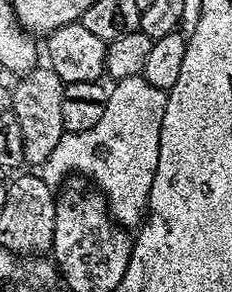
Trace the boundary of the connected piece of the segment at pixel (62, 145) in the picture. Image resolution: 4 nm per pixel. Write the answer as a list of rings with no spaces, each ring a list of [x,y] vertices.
[[[142,75],[118,79],[113,86],[108,90],[104,116],[97,125],[89,130],[64,131],[56,148],[41,164],[39,174],[51,189],[58,188],[72,174],[88,180],[91,178],[94,182],[92,184],[107,201],[108,214],[120,226],[133,229],[144,218],[149,189],[152,188],[153,177],[156,176],[157,160],[160,157],[161,123],[164,121],[168,99],[166,91],[149,84]]]

